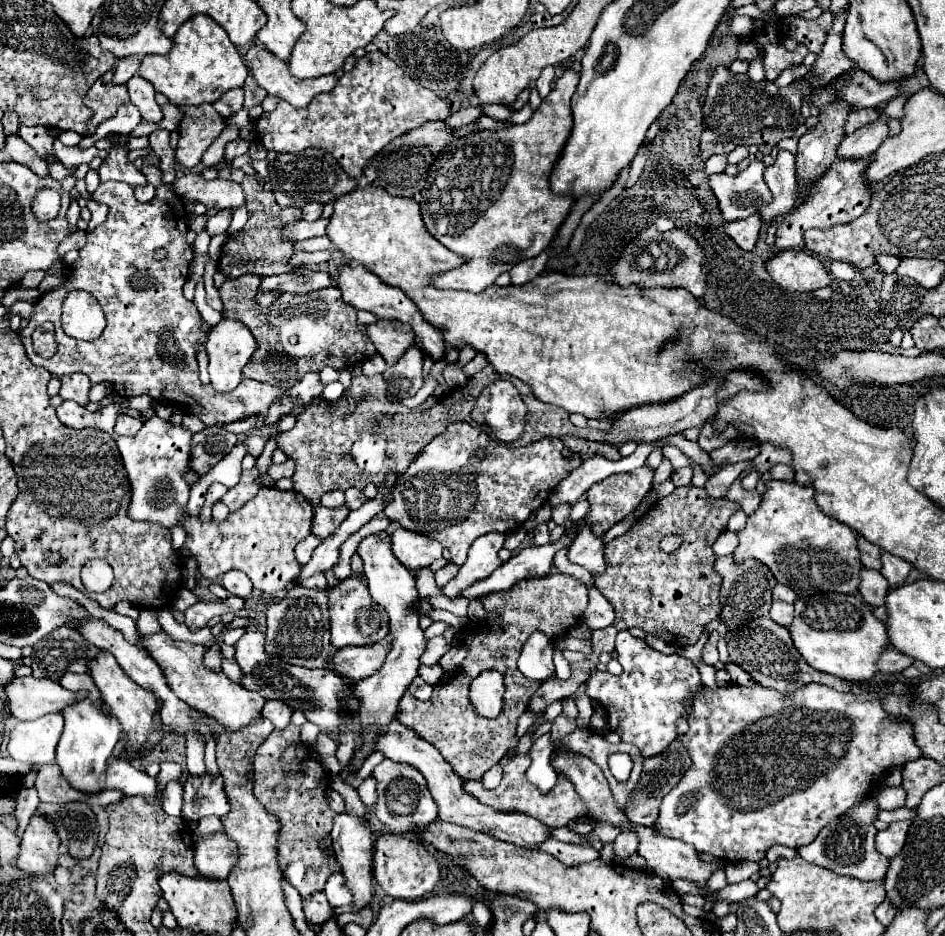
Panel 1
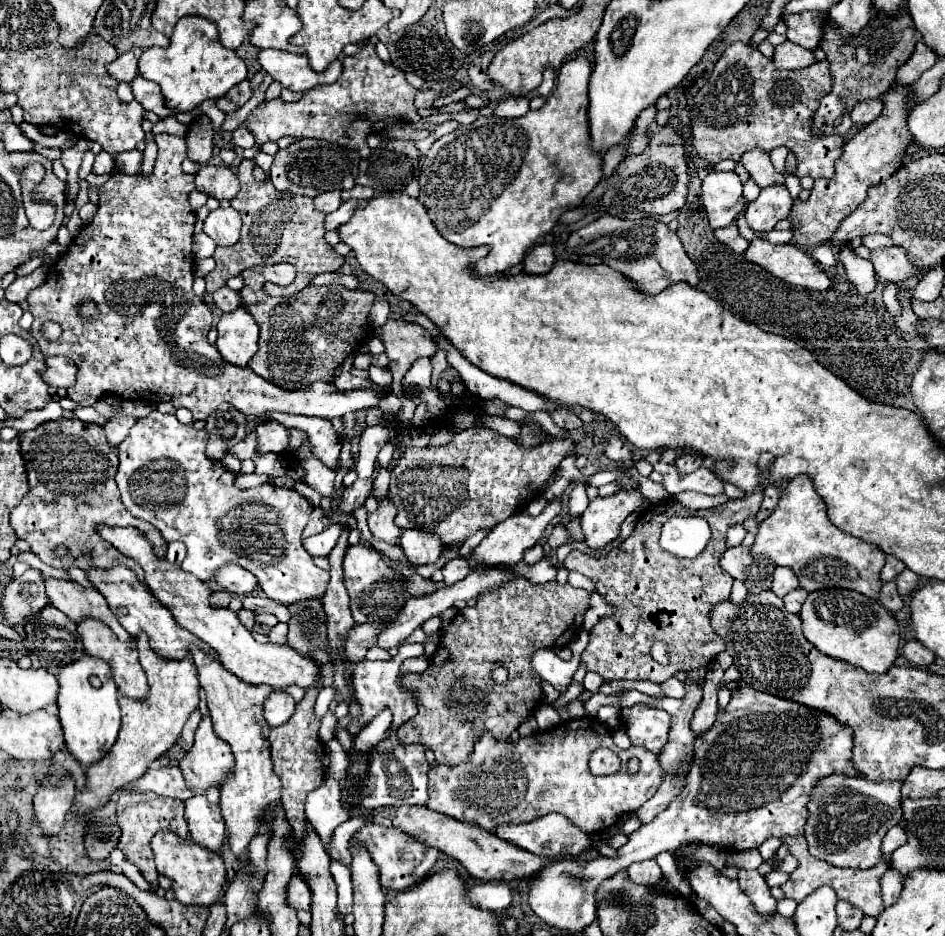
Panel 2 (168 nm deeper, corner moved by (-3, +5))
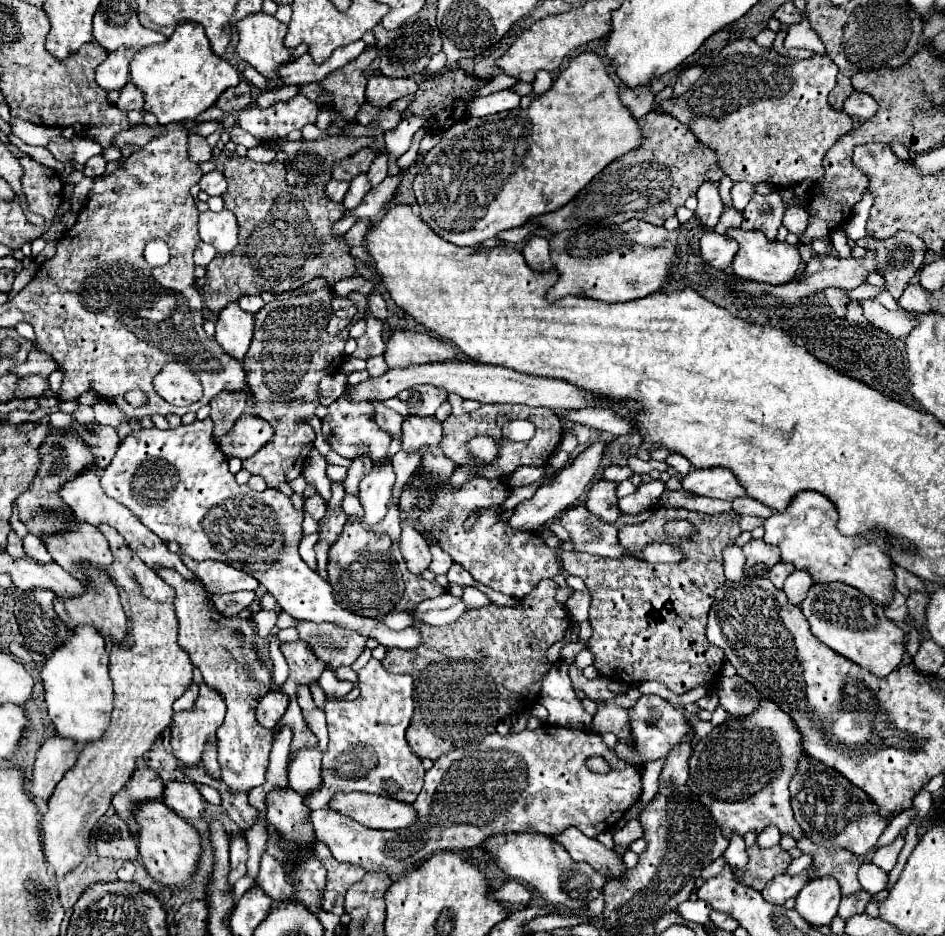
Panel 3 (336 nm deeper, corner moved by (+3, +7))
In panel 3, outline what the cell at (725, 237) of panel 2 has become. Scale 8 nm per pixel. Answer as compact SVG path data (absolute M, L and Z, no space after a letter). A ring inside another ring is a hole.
M706 230L700 238L700 254L704 262L714 270L726 270L732 264L736 252L738 244L728 236Z

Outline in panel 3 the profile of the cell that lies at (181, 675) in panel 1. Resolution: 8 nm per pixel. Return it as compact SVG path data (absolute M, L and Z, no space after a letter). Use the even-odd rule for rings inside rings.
M76 522L74 530L66 530L54 536L44 536L42 542L46 550L50 552L52 560L60 564L72 576L82 580L84 584L88 582L86 582L86 570L80 564L82 560L92 562L94 566L98 566L104 572L108 564L112 562L112 552L108 548L106 538L92 524Z

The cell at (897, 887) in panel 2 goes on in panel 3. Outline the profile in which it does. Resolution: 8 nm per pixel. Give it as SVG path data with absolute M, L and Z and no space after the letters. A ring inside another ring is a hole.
M864 862L858 870L858 880L860 880L860 886L870 892L870 894L878 894L886 888L886 882L888 882L888 874L884 870L878 870L872 862Z

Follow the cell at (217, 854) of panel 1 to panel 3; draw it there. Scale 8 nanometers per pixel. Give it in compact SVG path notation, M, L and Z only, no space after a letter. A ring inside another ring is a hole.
M166 782L162 802L186 820L204 816L204 800L192 782Z

